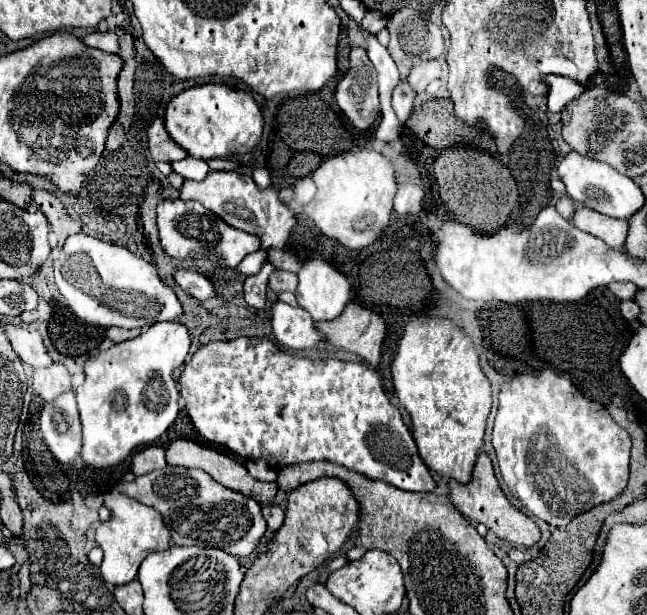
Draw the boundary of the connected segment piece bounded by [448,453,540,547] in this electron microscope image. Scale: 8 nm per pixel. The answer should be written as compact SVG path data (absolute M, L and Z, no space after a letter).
M480 453L478 461L474 465L472 481L468 485L460 485L456 481L450 481L448 485L450 485L450 501L472 523L484 523L500 539L506 539L506 541L516 543L520 547L532 547L534 543L538 543L538 539L540 539L538 525L506 499L506 495L502 493L496 477L494 477L492 461L490 461L490 457L486 453Z

